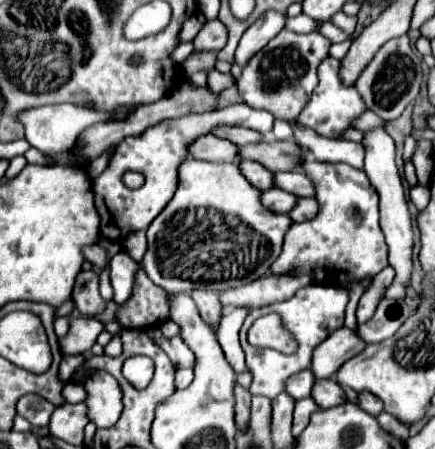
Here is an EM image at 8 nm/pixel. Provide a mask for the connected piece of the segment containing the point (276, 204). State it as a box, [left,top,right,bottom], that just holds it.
[266,188,298,212]

